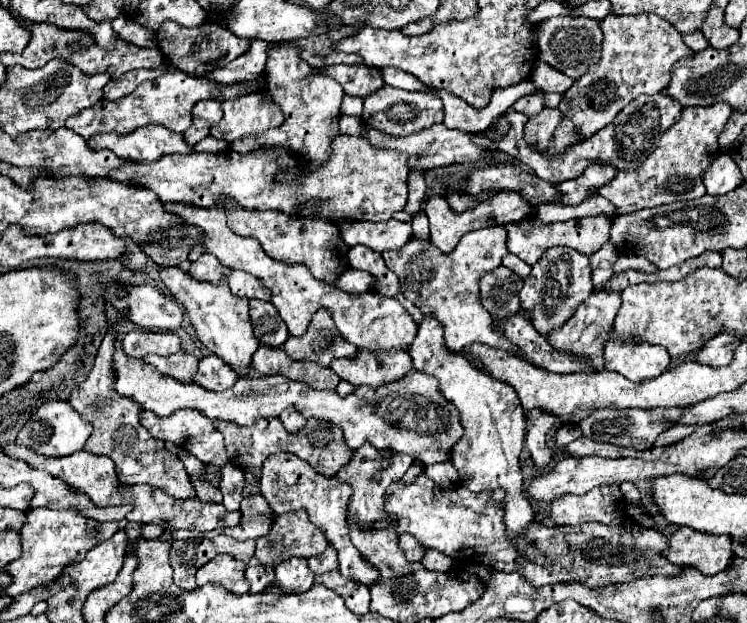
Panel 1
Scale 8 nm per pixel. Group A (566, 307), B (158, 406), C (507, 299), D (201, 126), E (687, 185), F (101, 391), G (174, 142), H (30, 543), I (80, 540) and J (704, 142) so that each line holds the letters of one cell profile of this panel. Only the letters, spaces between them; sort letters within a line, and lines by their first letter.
A
B
C
D
E J
F
G
H I

